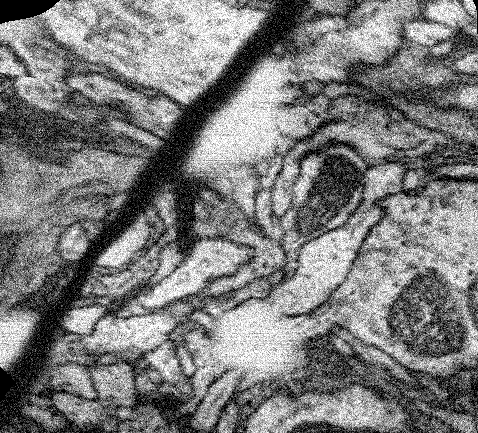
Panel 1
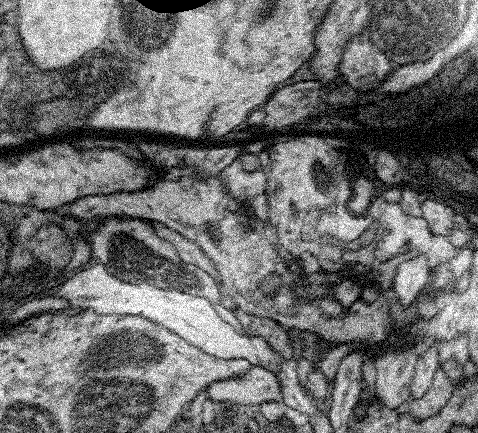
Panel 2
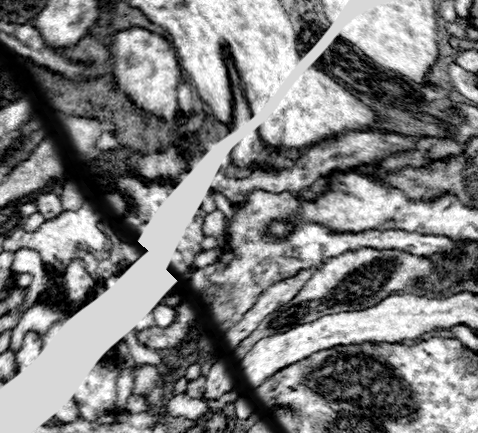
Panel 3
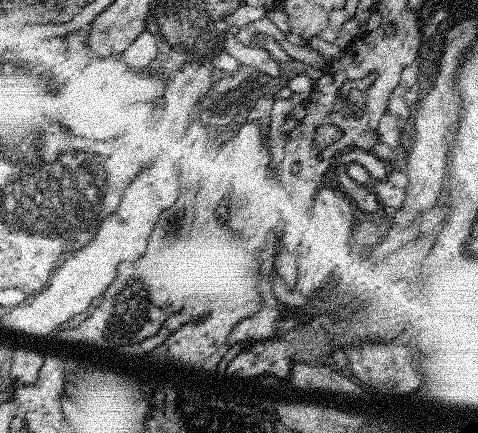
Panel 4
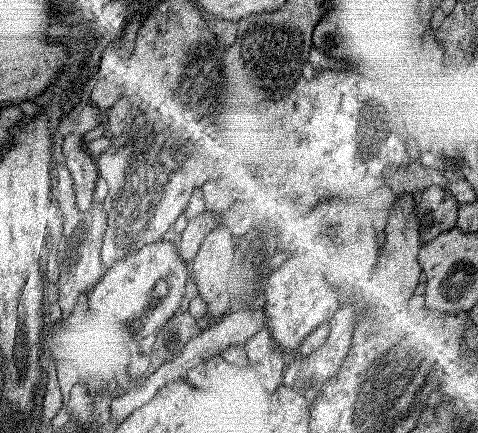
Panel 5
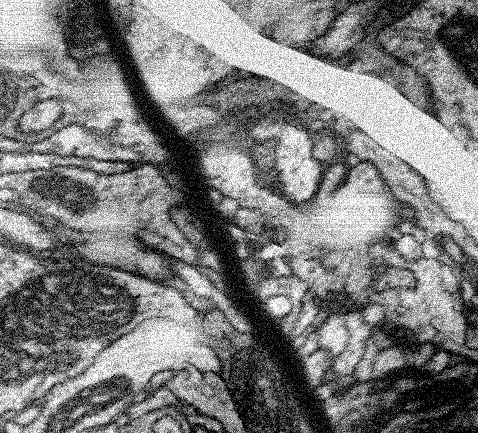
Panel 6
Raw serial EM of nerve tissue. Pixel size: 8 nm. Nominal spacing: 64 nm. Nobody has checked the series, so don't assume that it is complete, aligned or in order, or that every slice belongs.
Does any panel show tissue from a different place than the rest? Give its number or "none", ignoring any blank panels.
5

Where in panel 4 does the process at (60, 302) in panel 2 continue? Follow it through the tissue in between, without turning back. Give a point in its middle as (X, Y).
(5, 296)

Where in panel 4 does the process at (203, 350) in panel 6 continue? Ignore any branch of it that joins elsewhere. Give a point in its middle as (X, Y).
(139, 52)

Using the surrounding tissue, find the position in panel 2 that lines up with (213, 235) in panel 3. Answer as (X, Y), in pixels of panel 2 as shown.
(255, 180)

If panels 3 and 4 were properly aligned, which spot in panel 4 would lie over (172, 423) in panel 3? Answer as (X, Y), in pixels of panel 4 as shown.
(225, 11)

